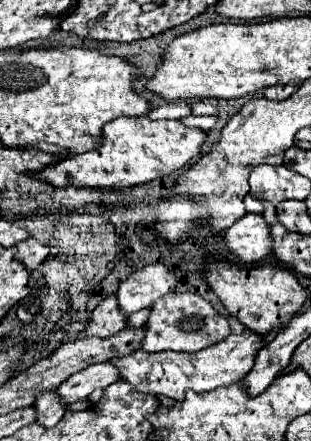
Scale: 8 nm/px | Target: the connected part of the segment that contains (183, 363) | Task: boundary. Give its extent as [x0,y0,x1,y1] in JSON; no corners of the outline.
[112,329,266,401]

